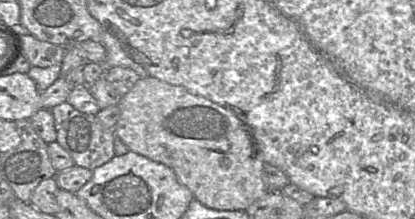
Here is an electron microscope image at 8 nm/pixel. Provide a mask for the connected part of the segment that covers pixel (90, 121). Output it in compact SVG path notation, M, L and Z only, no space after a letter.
M68 102L53 107L51 112L54 117L54 126L57 133L56 142L71 155L75 165L93 171L115 156L114 129L104 128L96 115L81 112Z

